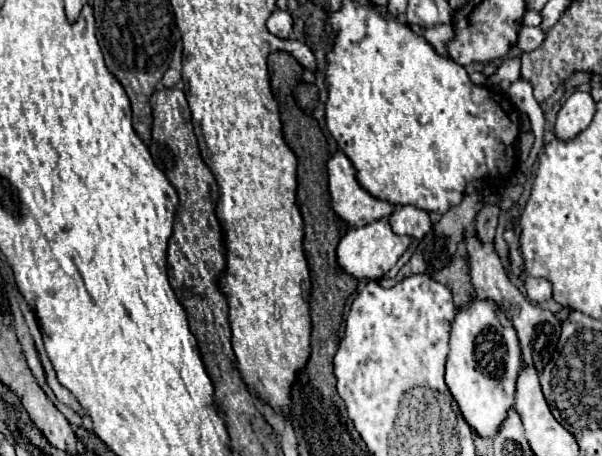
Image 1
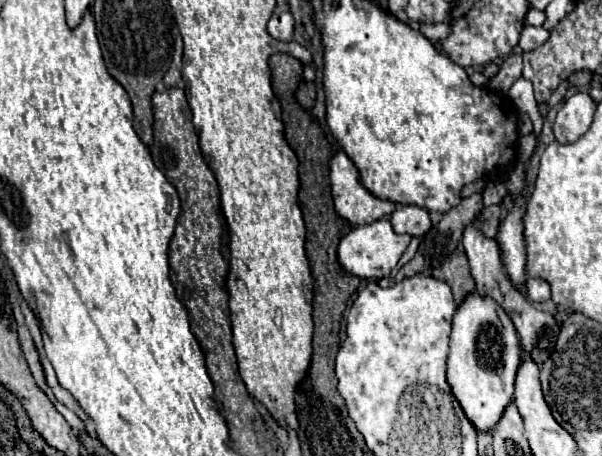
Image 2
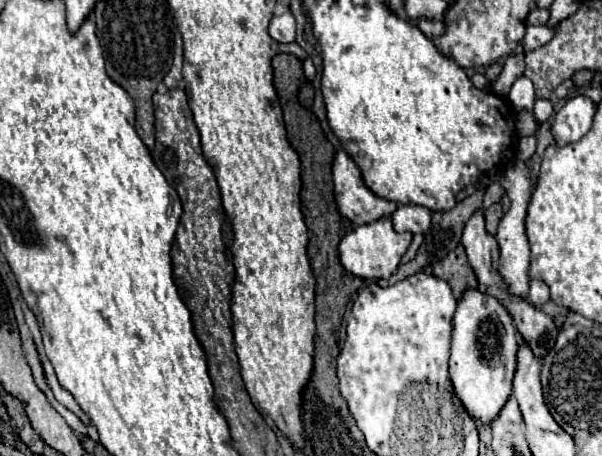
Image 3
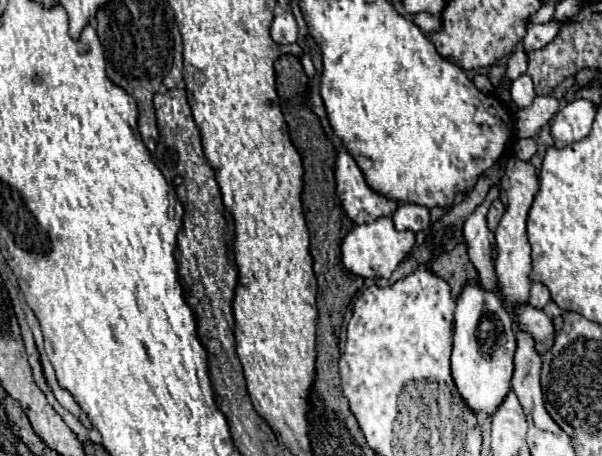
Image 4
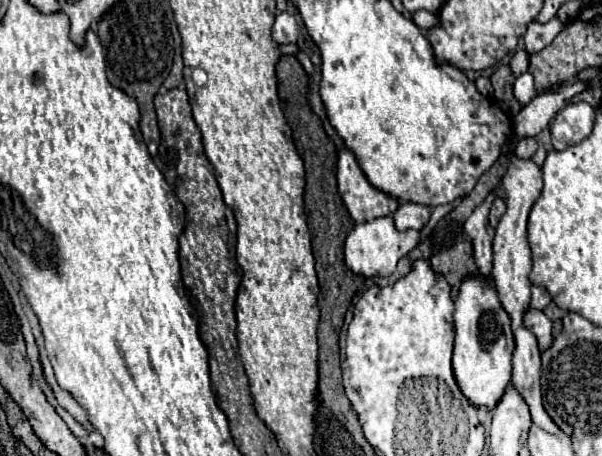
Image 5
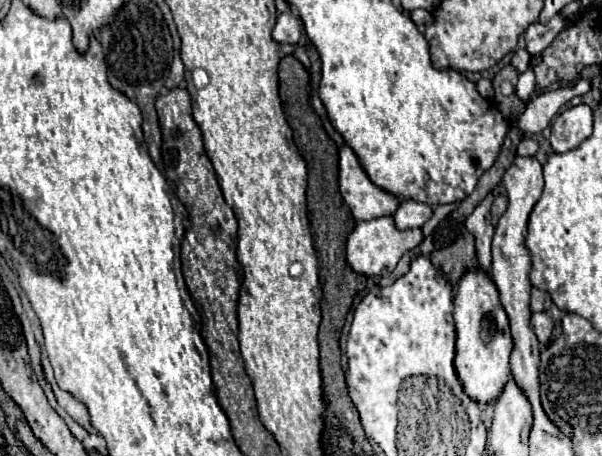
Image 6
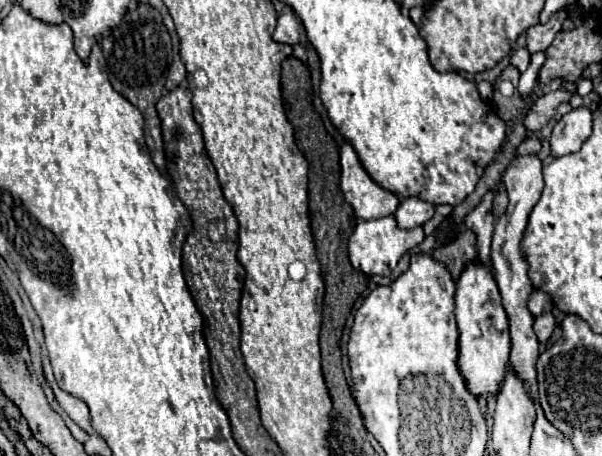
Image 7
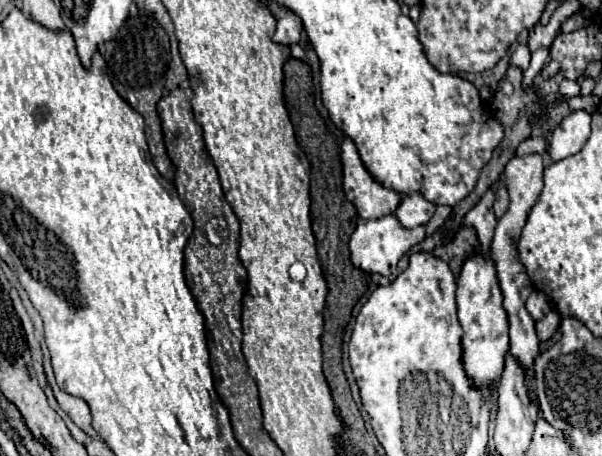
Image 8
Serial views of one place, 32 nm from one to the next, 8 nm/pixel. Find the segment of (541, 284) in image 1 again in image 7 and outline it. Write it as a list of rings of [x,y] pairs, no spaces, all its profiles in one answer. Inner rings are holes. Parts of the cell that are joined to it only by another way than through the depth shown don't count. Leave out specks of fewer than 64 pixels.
[[[534,290],[534,292],[530,294],[528,308],[530,308],[530,312],[532,312],[534,316],[544,314],[544,312],[550,312],[550,308],[552,308],[552,298],[550,298],[546,292],[542,292],[542,290]]]

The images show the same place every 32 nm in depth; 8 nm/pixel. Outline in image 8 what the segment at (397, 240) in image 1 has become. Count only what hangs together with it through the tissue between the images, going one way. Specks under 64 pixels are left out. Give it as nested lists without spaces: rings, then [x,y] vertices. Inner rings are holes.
[[[388,214],[384,218],[376,218],[376,220],[360,220],[360,224],[356,226],[354,234],[350,236],[350,260],[356,268],[368,272],[368,274],[382,274],[382,276],[390,276],[392,270],[396,268],[398,260],[416,244],[420,244],[424,240],[426,232],[424,226],[418,226],[414,230],[406,230],[400,226],[398,218],[394,214]]]

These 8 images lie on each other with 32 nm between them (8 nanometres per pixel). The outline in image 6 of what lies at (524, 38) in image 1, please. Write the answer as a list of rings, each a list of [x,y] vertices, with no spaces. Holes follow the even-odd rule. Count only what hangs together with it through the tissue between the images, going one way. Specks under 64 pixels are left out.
[[[556,14],[556,18],[552,18],[550,22],[546,22],[546,24],[540,24],[540,22],[536,22],[536,24],[530,24],[528,26],[528,30],[526,30],[526,50],[532,54],[532,56],[536,56],[536,54],[540,54],[548,44],[552,44],[552,40],[556,38],[556,34],[560,32],[564,28],[564,22],[560,20],[560,16]]]

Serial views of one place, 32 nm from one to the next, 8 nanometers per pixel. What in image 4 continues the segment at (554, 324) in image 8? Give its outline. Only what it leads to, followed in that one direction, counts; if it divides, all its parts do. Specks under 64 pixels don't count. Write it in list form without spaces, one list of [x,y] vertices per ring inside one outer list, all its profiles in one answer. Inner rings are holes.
[[[520,304],[512,310],[518,320],[518,328],[534,338],[534,348],[538,354],[548,352],[554,344],[554,324],[552,320],[538,308],[532,308],[530,304]]]

